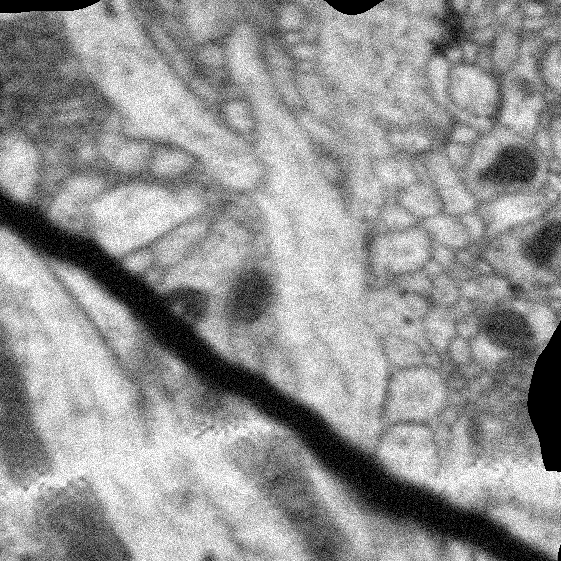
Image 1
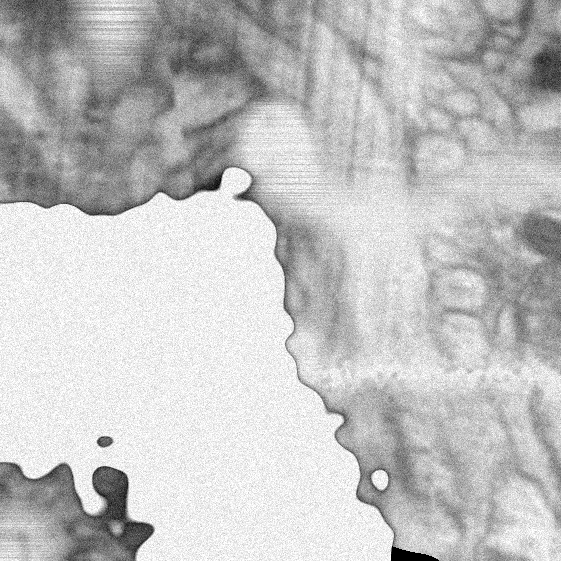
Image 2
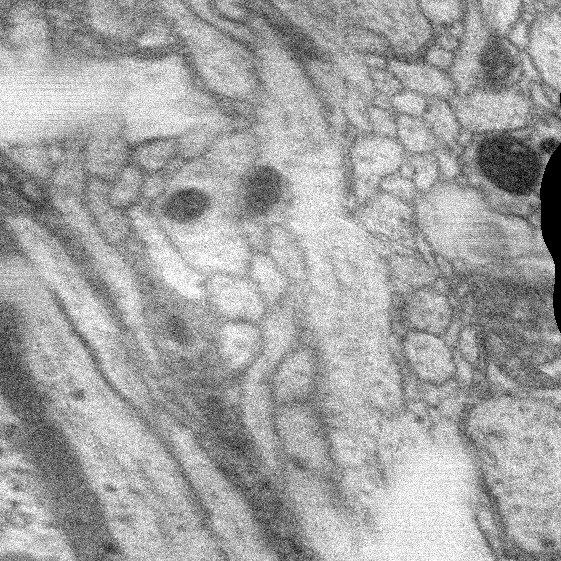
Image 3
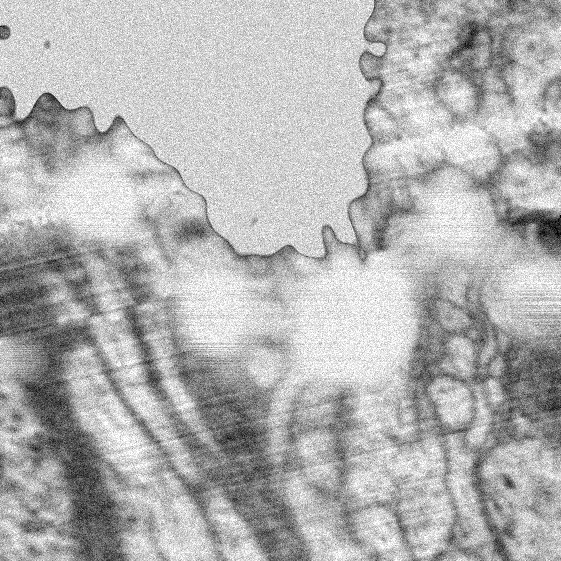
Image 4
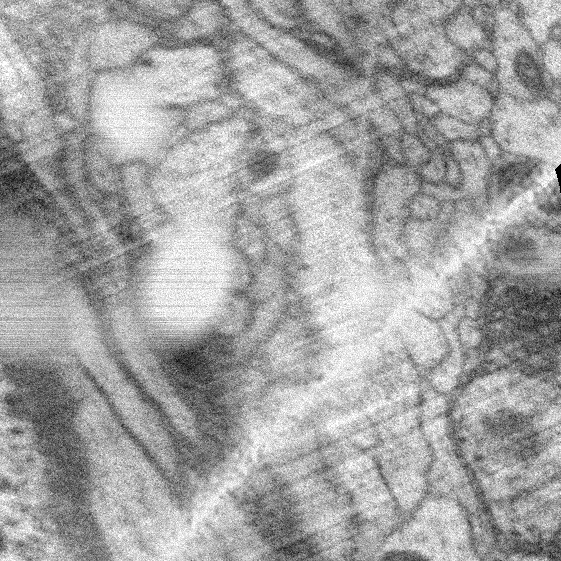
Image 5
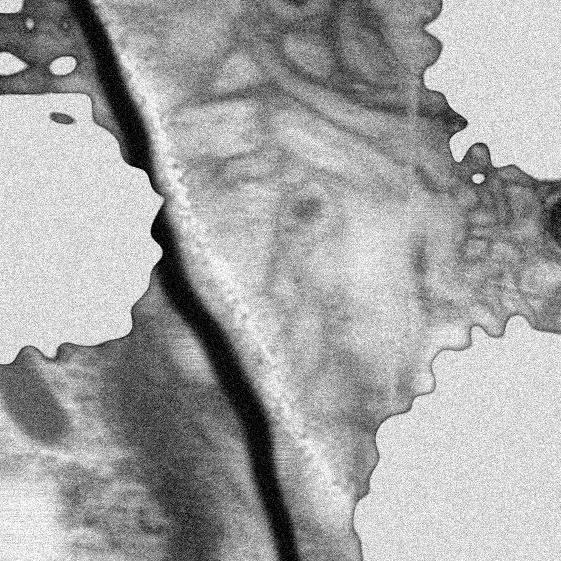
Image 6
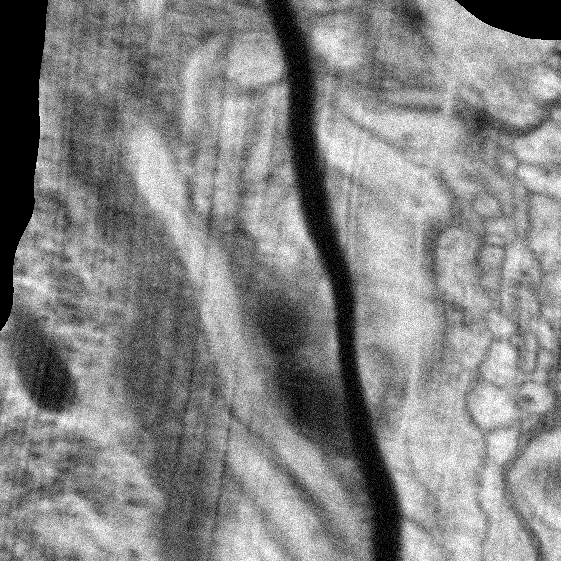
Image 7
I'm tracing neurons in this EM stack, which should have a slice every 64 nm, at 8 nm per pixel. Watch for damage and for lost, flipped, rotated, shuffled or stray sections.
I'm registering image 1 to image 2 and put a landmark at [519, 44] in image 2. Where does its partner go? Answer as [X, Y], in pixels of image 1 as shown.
[488, 137]

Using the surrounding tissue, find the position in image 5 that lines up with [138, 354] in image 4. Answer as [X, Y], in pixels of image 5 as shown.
[98, 313]

